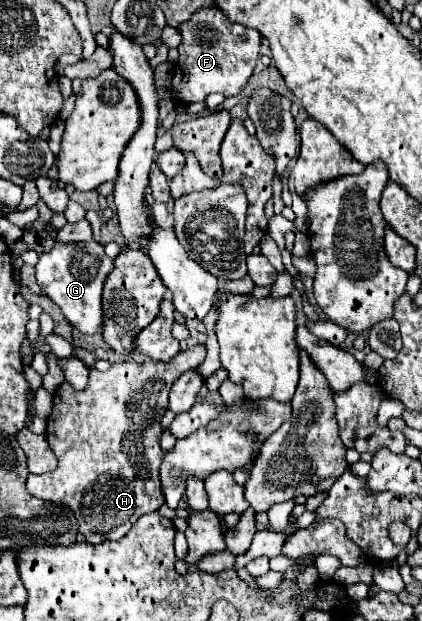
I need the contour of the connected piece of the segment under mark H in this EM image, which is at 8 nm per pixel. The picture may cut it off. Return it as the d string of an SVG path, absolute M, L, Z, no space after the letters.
M195 345L177 353L167 363L137 365L123 361L111 365L105 373L91 369L89 383L81 391L75 391L69 383L61 383L53 395L53 411L47 417L47 443L57 457L57 469L40 475L30 473L27 489L31 495L71 507L79 521L79 533L93 545L121 539L141 515L157 511L165 503L159 483L159 467L163 461L163 451L159 447L163 433L159 427L159 415L167 411L167 397L173 381L185 371L201 365L205 355L205 345Z

